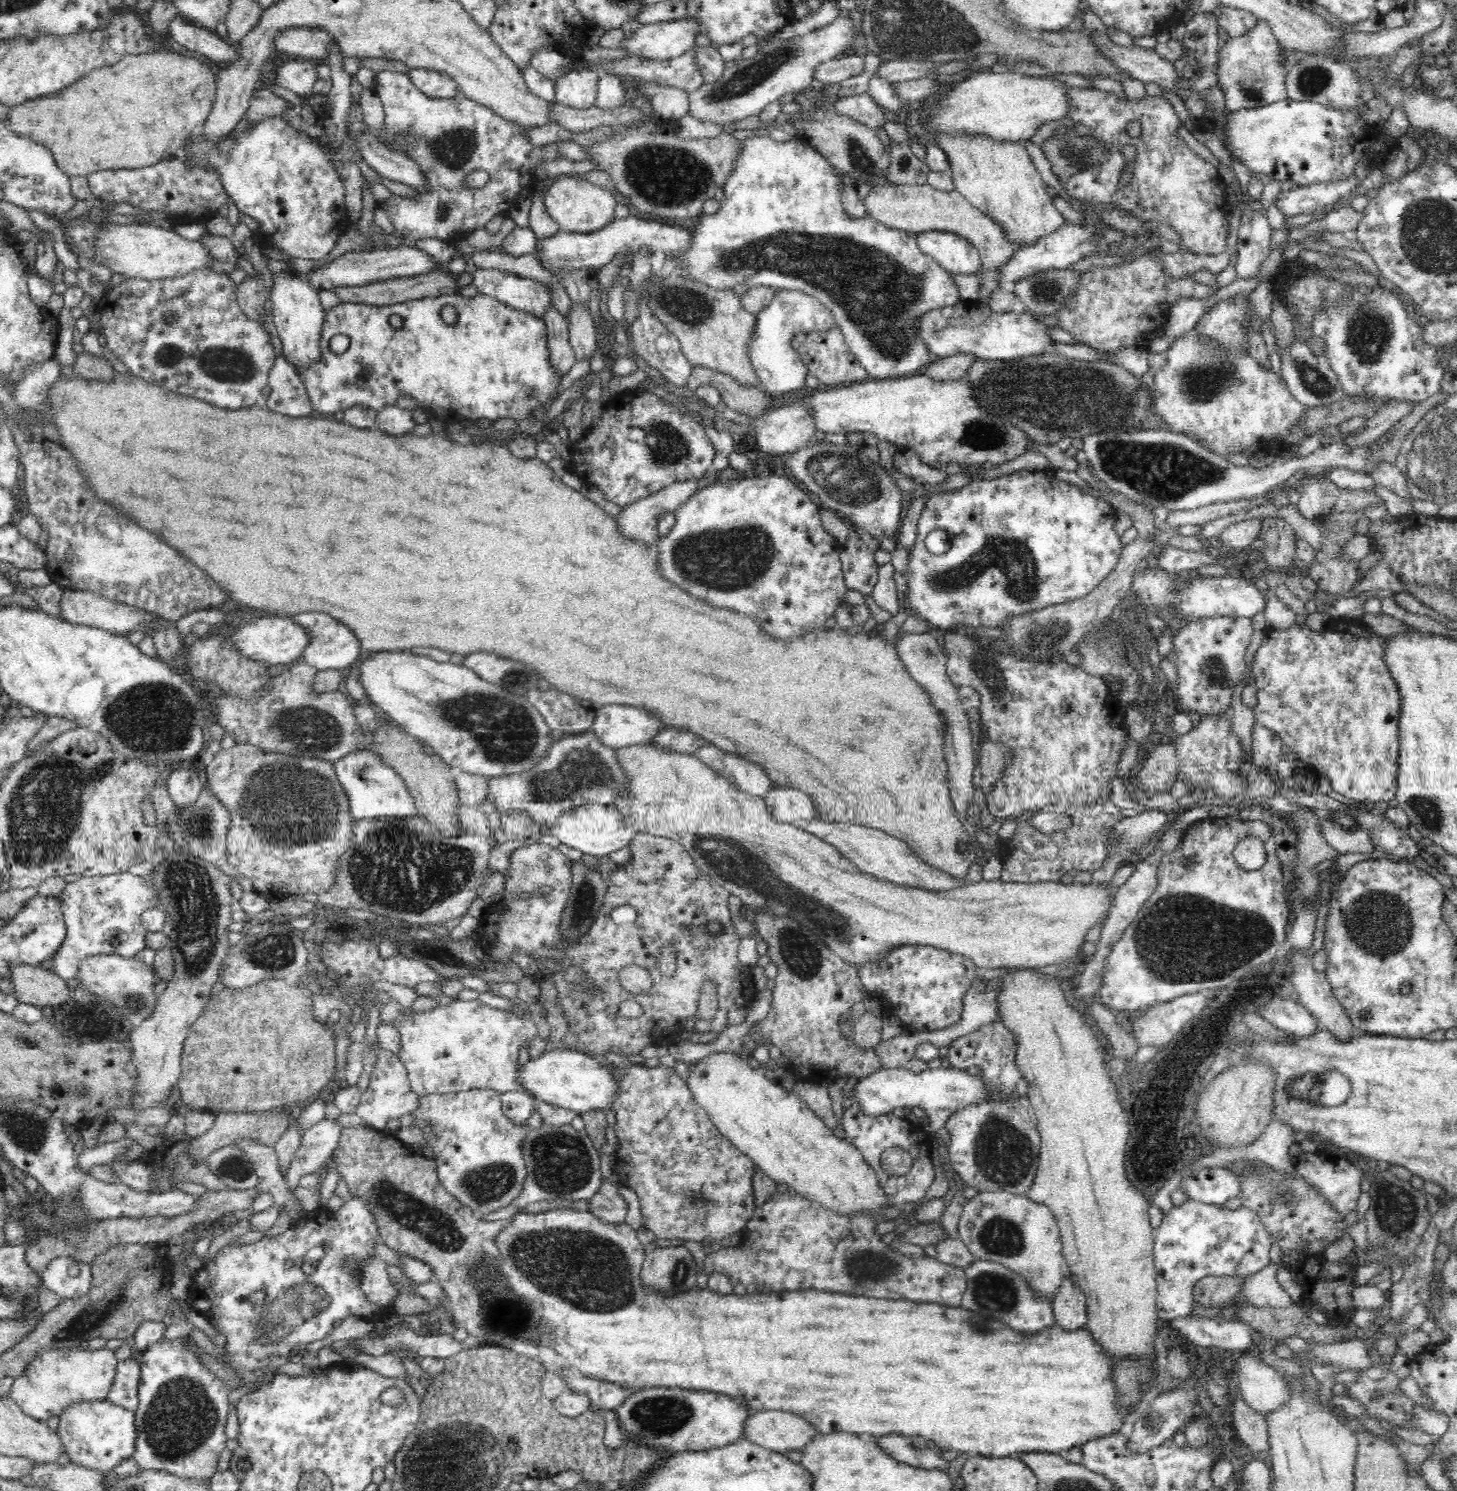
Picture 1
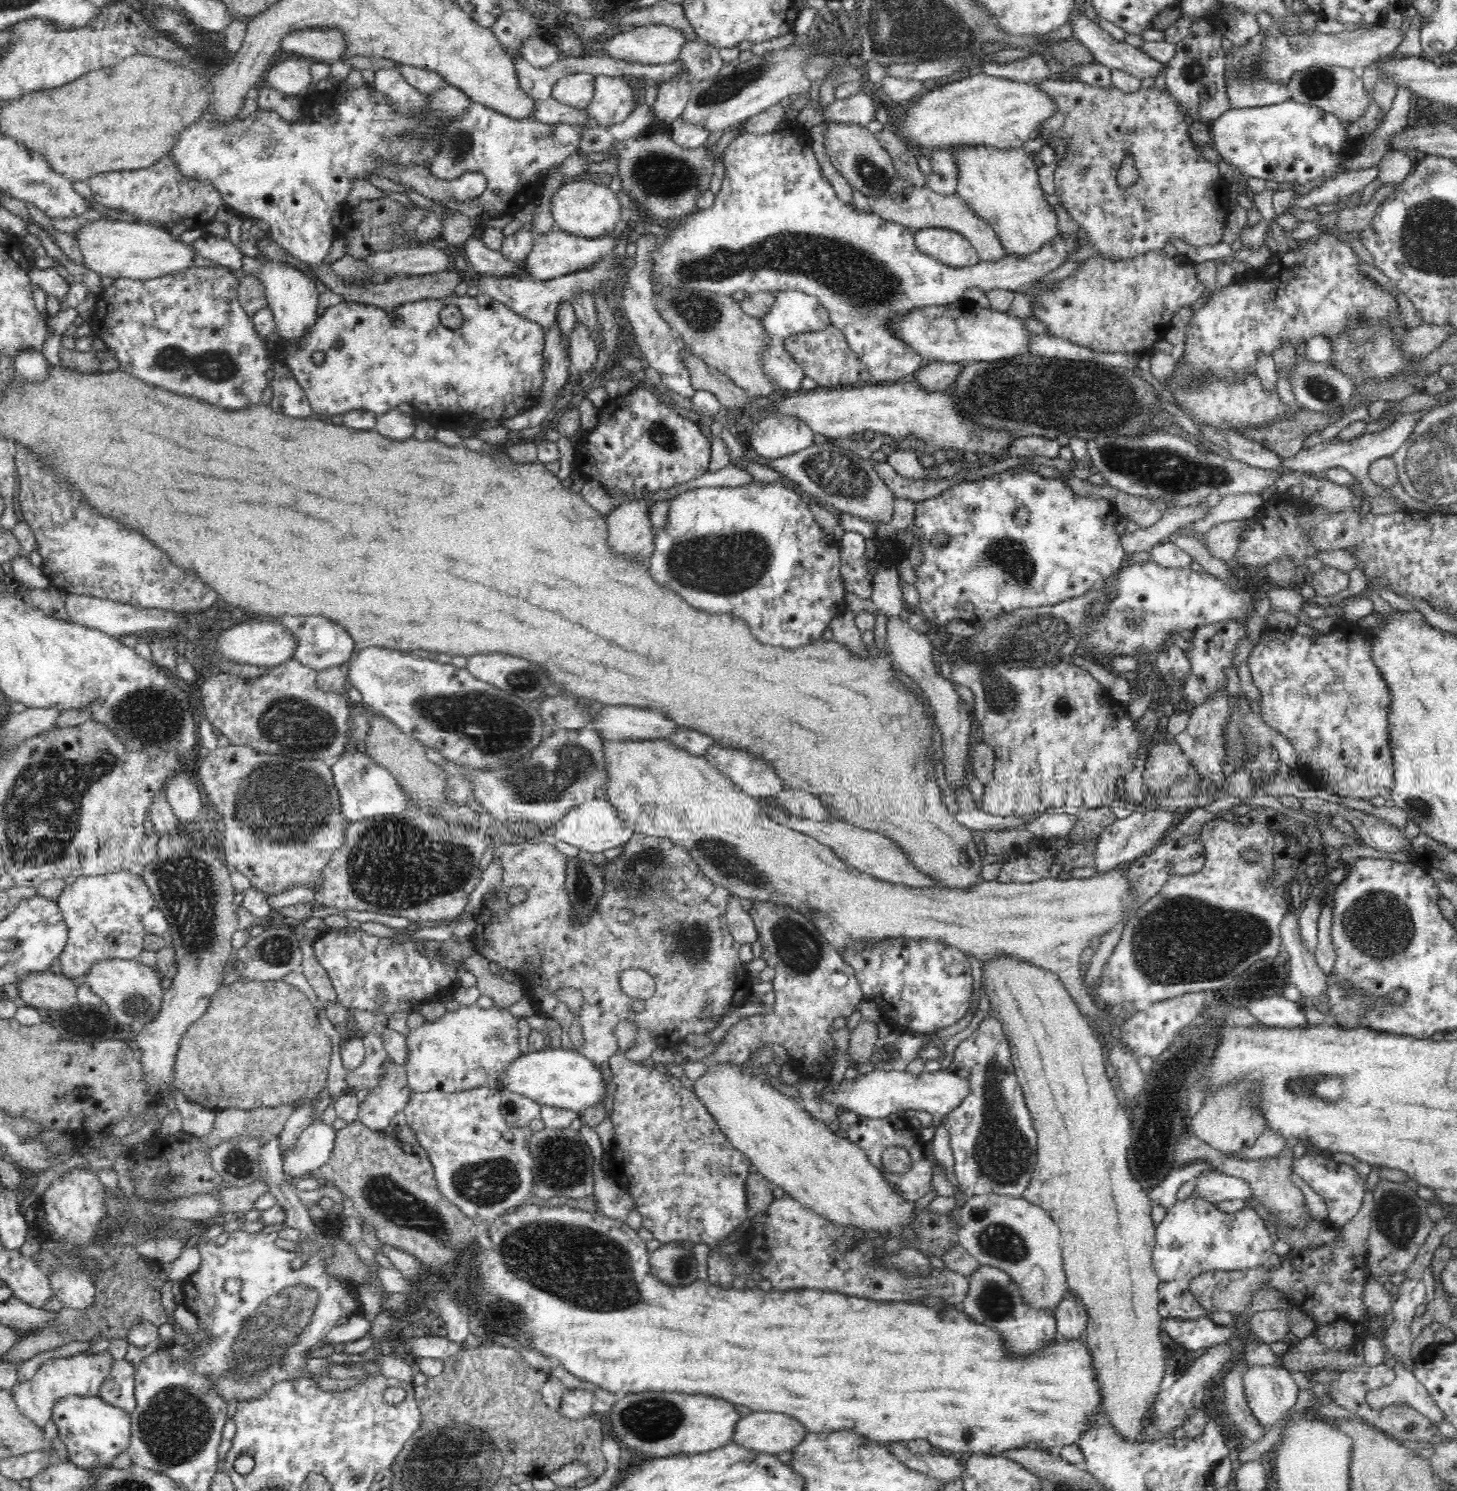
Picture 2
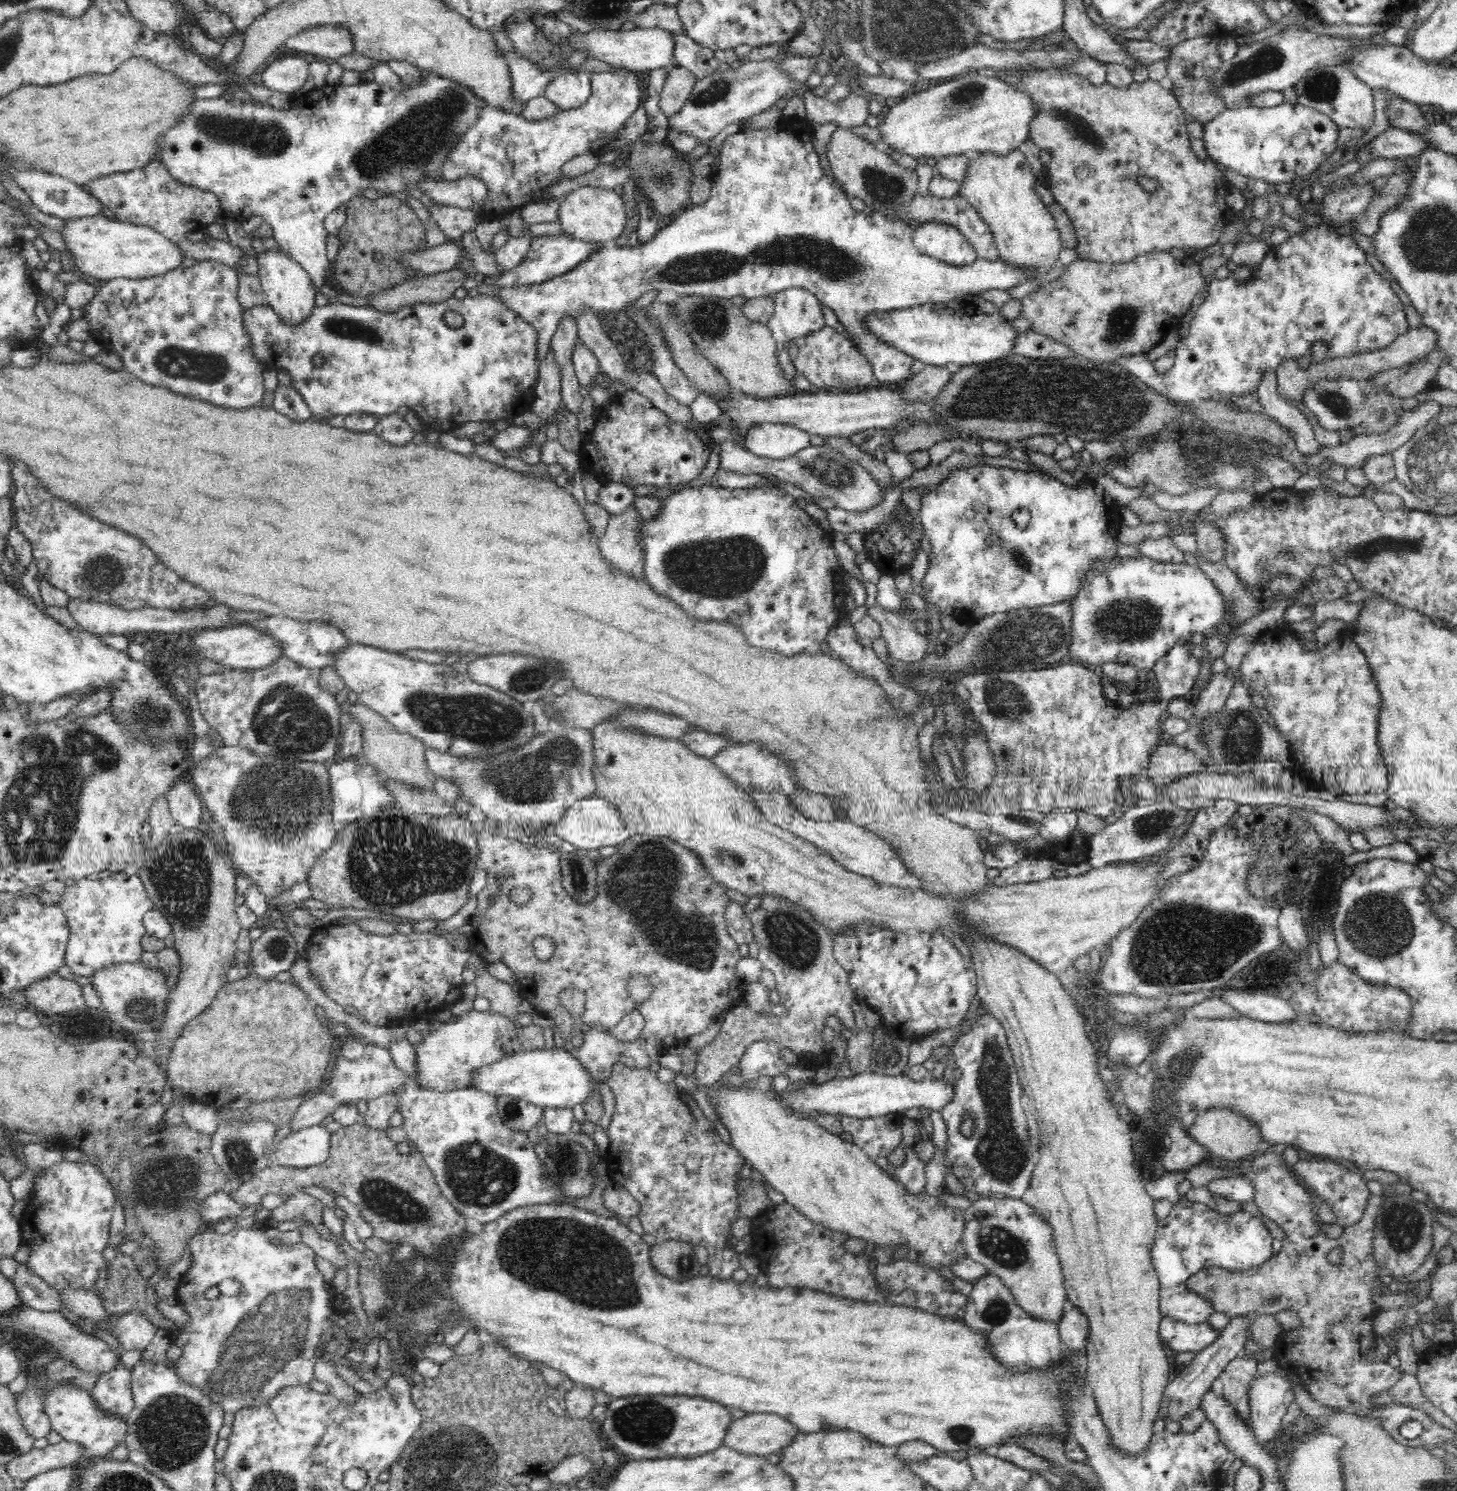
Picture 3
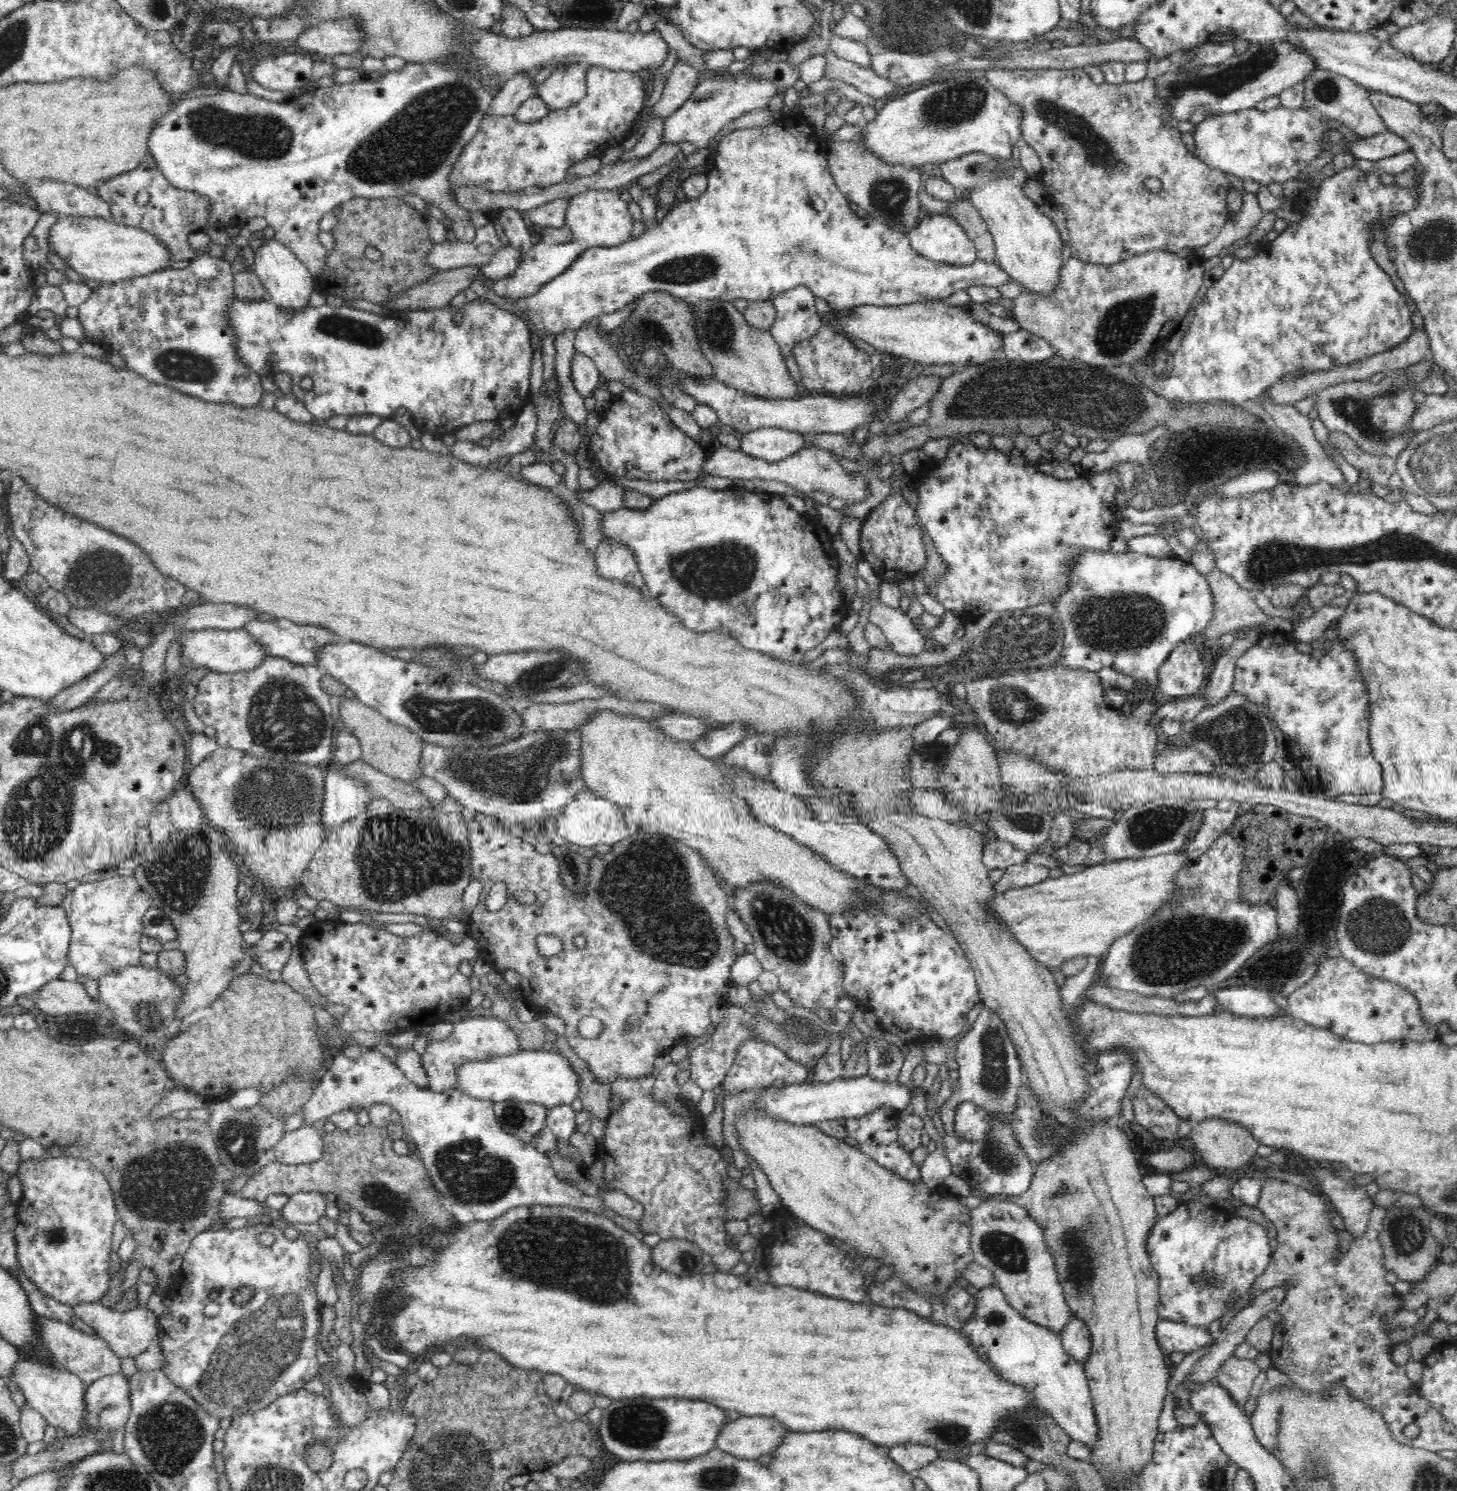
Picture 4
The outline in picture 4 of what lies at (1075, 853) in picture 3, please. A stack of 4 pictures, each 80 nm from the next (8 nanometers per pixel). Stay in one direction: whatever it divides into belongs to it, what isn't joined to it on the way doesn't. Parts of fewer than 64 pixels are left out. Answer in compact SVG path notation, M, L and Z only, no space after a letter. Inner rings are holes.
M1030 861L1008 866L1008 868L1004 869L1002 878L993 883L994 891L998 893L1002 891L1003 893L1008 887L1030 886L1042 882L1050 878L1048 870L1048 866L1034 864Z

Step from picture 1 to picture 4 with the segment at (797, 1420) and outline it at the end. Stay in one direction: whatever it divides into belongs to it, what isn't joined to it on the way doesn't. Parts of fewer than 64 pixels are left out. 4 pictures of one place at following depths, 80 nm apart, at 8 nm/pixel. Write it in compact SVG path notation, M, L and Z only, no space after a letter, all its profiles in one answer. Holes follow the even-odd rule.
M741 1415L720 1430L716 1447L743 1459L758 1458L778 1449L786 1434L790 1434L790 1429L776 1418Z

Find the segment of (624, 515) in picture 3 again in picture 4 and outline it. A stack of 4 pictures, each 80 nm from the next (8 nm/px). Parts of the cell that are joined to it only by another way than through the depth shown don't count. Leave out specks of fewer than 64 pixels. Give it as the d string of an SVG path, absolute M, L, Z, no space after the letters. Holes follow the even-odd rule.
M606 537L599 542L595 555L598 573L612 579L624 579L640 589L646 586L636 561L636 551L628 543L618 541L616 537Z

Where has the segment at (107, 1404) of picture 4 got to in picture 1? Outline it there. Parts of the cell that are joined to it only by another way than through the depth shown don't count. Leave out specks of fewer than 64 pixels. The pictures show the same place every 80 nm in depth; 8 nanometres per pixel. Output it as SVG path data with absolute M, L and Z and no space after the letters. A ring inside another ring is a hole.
M138 1359L120 1360L112 1391L107 1400L126 1410L136 1411L139 1406L138 1390L141 1368Z

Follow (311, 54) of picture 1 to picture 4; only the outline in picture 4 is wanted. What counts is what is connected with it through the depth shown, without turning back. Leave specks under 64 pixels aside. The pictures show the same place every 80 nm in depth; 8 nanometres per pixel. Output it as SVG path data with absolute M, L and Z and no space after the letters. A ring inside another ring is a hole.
M332 20L315 23L295 39L296 46L306 52L332 57L358 52L361 32L355 20Z

